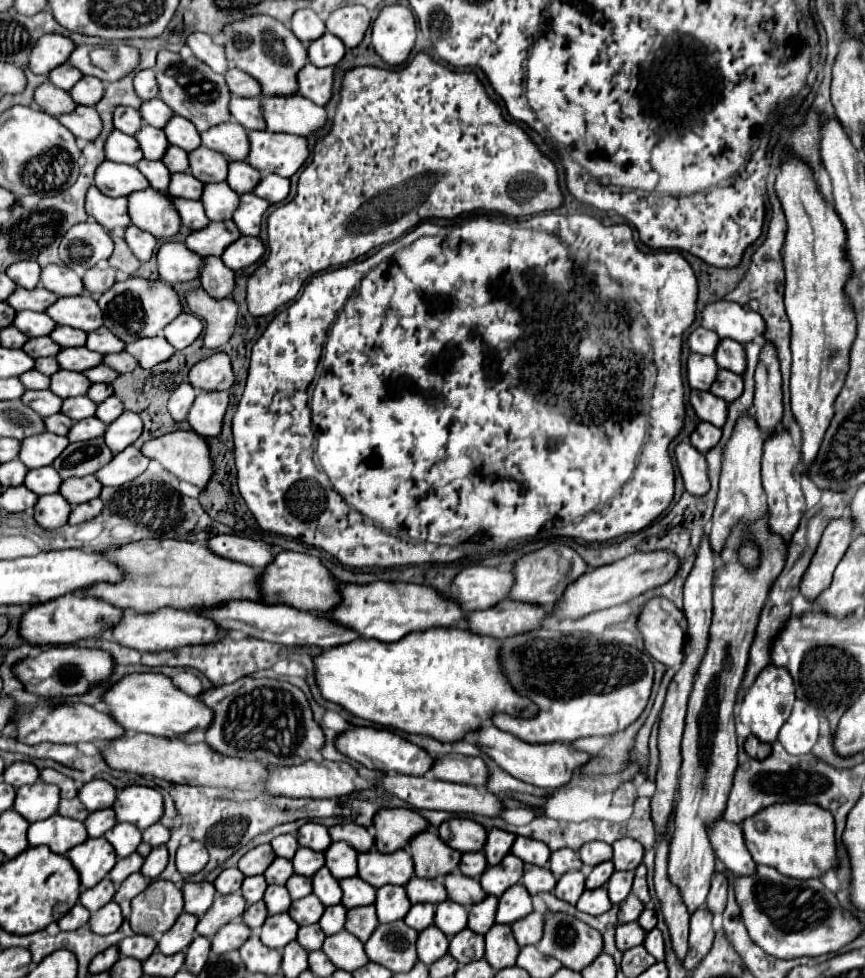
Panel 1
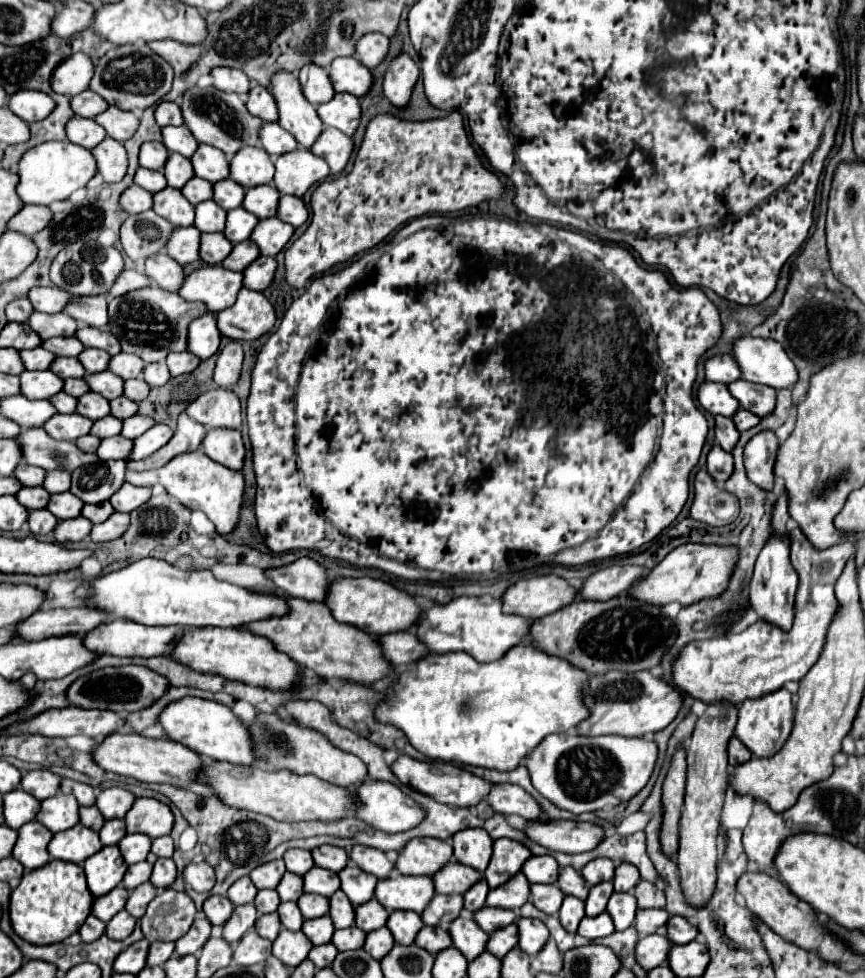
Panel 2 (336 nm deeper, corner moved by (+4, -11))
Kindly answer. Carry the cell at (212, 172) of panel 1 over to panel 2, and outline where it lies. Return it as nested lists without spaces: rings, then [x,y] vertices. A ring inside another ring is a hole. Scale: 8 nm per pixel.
[[[226,179],[226,181],[218,181],[214,183],[214,201],[230,211],[230,209],[236,209],[242,205],[242,199],[244,199],[244,189],[242,185],[238,185],[236,181],[232,179]]]

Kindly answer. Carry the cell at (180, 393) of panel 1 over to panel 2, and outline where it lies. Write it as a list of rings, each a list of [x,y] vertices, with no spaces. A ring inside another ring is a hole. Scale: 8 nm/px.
[[[180,413],[178,417],[178,427],[172,435],[172,439],[162,447],[158,449],[156,453],[152,453],[150,457],[142,459],[142,461],[130,461],[126,465],[128,471],[146,471],[146,469],[156,469],[156,467],[162,467],[166,465],[172,457],[180,455],[180,453],[186,453],[186,451],[196,451],[202,443],[206,435],[206,427],[204,425],[198,425],[194,419],[190,419],[186,413]]]

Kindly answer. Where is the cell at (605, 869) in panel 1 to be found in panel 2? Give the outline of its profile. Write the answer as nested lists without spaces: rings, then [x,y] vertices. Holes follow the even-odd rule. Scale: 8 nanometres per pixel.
[[[612,881],[594,885],[588,893],[588,899],[586,899],[586,915],[590,915],[590,917],[600,915],[606,909],[610,895],[612,895]]]

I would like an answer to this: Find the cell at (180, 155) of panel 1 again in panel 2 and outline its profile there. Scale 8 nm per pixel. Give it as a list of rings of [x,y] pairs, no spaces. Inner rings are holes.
[[[192,177],[184,187],[182,187],[182,195],[192,203],[198,205],[206,199],[212,199],[212,183],[210,181],[202,181],[200,177]]]

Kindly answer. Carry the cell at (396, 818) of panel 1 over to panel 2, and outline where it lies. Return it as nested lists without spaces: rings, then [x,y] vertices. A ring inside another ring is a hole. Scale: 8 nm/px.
[[[416,837],[400,849],[396,869],[402,875],[434,875],[450,861],[450,857],[450,841],[434,841],[434,837]]]

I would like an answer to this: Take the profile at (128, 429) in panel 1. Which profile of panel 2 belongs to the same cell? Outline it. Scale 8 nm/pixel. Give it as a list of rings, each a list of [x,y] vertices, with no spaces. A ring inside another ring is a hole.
[[[166,425],[150,427],[146,433],[142,433],[140,437],[134,439],[134,449],[130,451],[128,461],[140,461],[140,459],[152,455],[160,447],[164,447],[170,441],[170,437],[172,437],[170,427],[166,427]]]

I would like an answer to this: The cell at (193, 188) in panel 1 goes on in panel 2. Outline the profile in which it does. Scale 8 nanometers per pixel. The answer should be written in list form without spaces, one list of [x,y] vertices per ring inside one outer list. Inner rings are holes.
[[[202,201],[196,205],[196,221],[194,225],[202,233],[214,233],[222,231],[226,223],[226,211],[218,207],[214,201]]]

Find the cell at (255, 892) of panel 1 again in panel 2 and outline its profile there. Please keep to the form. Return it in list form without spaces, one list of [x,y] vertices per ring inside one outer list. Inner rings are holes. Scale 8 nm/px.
[[[264,889],[264,891],[258,891],[256,899],[254,899],[254,905],[258,909],[258,915],[266,915],[266,913],[274,913],[278,909],[278,893],[274,889]]]

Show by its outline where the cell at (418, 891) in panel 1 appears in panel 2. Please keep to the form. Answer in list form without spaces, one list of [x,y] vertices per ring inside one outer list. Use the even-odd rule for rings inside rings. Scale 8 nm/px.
[[[434,895],[430,905],[420,913],[424,925],[446,927],[458,917],[462,909],[462,895]]]

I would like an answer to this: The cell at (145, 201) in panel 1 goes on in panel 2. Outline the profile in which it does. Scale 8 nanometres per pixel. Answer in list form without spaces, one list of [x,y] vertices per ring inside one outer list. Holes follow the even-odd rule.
[[[194,225],[176,227],[174,233],[170,235],[170,241],[166,243],[166,253],[180,265],[186,265],[200,259],[198,247],[200,247],[200,233]]]

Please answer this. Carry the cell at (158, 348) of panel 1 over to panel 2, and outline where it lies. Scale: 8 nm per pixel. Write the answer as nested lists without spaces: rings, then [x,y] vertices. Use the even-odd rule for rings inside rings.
[[[182,351],[182,353],[168,353],[168,357],[166,357],[166,365],[168,365],[172,377],[194,371],[198,367],[198,363],[200,363],[200,359],[194,357],[192,353],[186,353],[186,351]]]

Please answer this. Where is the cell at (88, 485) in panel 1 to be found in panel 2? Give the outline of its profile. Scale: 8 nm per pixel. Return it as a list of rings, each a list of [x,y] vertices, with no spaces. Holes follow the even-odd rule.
[[[104,501],[104,503],[98,503],[98,505],[84,505],[82,507],[82,517],[90,519],[92,523],[102,523],[106,521],[110,515],[114,513],[110,501]]]

